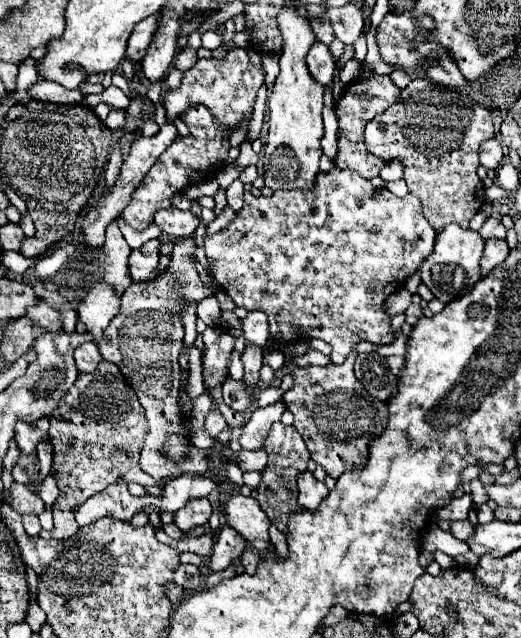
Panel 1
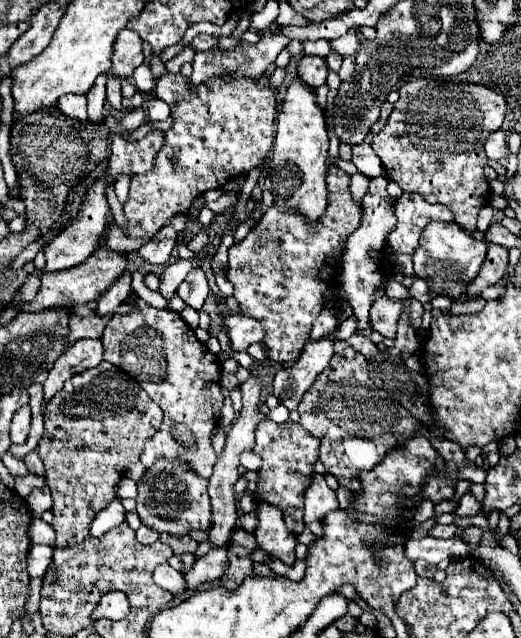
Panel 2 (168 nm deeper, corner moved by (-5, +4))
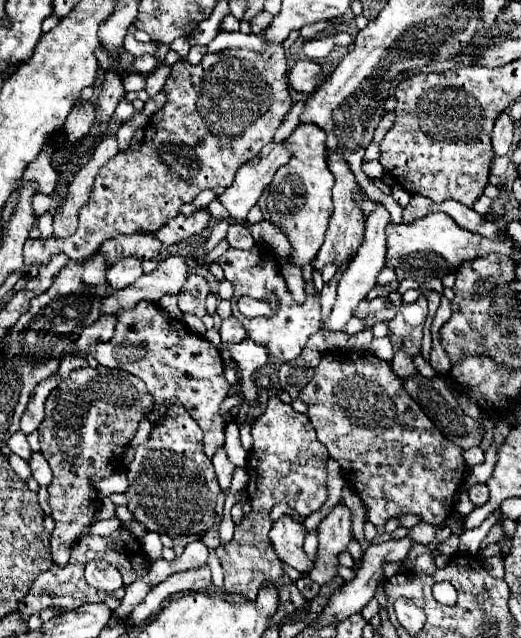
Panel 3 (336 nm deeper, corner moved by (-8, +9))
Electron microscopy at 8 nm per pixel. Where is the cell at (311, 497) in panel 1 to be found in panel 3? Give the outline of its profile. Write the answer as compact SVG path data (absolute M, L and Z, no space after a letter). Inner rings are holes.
M337 504L327 518L319 524L319 548L315 568L309 572L309 578L319 586L333 582L337 576L339 560L337 556L347 550L351 540L351 512L345 504Z

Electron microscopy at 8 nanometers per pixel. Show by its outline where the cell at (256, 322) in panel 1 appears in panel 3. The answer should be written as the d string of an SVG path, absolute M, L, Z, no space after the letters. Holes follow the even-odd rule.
M233 316L221 322L219 334L221 334L221 344L235 344L235 342L241 342L247 336L245 328L239 322L235 322Z

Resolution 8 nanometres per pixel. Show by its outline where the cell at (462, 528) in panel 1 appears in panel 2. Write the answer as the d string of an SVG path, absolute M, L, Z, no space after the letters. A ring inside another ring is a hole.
M436 525L432 531L430 531L430 535L432 537L442 537L442 539L448 539L448 537L454 537L458 533L458 525Z

